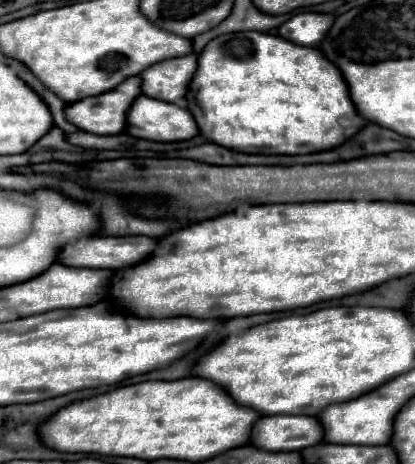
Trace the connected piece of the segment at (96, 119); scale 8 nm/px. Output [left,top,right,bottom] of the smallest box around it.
[65,76,141,134]

